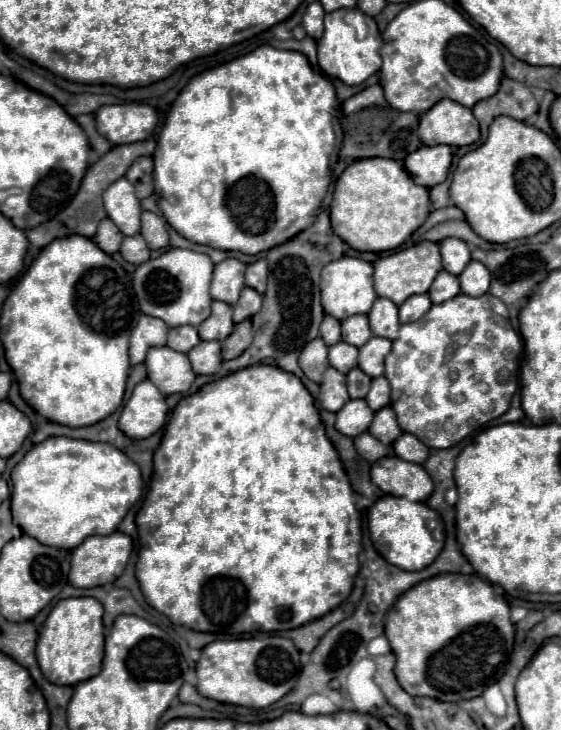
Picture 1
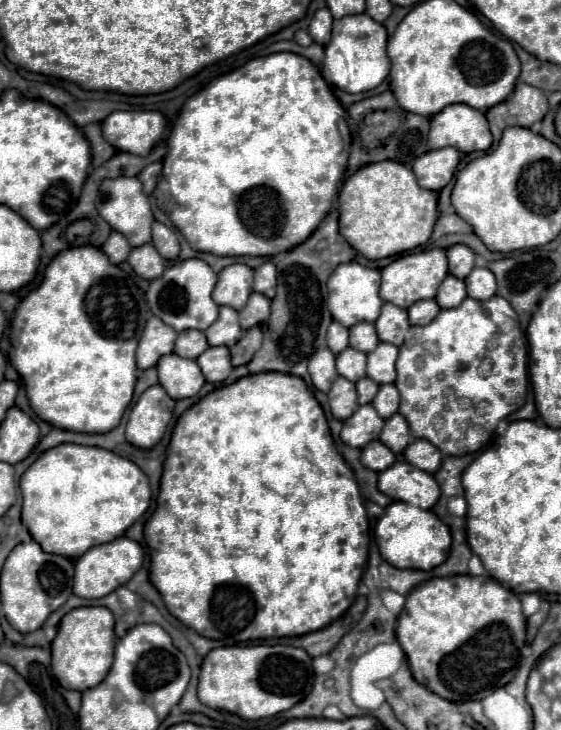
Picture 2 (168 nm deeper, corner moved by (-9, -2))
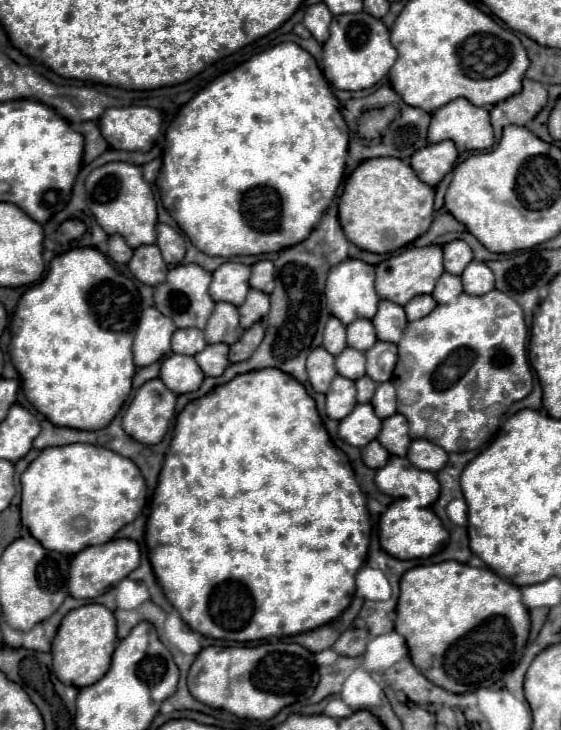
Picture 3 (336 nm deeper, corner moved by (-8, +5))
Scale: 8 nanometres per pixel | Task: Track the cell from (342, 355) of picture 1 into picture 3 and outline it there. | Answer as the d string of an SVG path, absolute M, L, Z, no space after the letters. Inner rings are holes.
M346 348L342 354L336 356L336 370L340 376L350 378L350 380L358 380L360 376L364 376L364 352L354 350L354 348Z

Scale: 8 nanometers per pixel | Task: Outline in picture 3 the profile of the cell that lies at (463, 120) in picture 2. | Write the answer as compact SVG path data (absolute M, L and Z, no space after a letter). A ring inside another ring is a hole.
M452 100L452 104L446 104L444 108L436 110L432 114L432 122L428 128L428 142L440 142L440 140L452 140L456 148L460 150L486 150L494 144L494 132L490 124L490 116L486 108L474 106L468 100Z

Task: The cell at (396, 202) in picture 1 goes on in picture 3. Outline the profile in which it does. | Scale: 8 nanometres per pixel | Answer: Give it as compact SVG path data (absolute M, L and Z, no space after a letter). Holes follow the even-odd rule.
M372 158L364 160L348 178L340 196L340 226L344 236L360 250L388 254L412 244L432 224L434 188L424 184L402 160Z

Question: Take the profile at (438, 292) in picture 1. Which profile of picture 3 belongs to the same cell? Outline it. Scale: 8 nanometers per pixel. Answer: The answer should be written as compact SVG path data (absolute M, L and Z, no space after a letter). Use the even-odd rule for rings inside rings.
M444 272L432 292L434 300L438 304L450 304L454 302L458 296L462 294L462 282L460 282L460 276L452 276L448 272Z

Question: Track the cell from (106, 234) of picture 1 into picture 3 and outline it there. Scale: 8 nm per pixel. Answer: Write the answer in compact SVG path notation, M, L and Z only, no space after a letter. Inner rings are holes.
M116 234L116 236L108 238L108 256L116 264L126 264L132 258L132 248L128 248L128 244L124 242L124 238Z

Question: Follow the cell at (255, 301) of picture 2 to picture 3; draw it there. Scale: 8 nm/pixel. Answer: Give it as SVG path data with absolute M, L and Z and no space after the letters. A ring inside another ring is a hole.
M250 290L246 296L246 302L238 308L240 312L240 326L242 328L250 328L254 322L260 322L266 318L268 314L268 294L260 292L260 290Z

